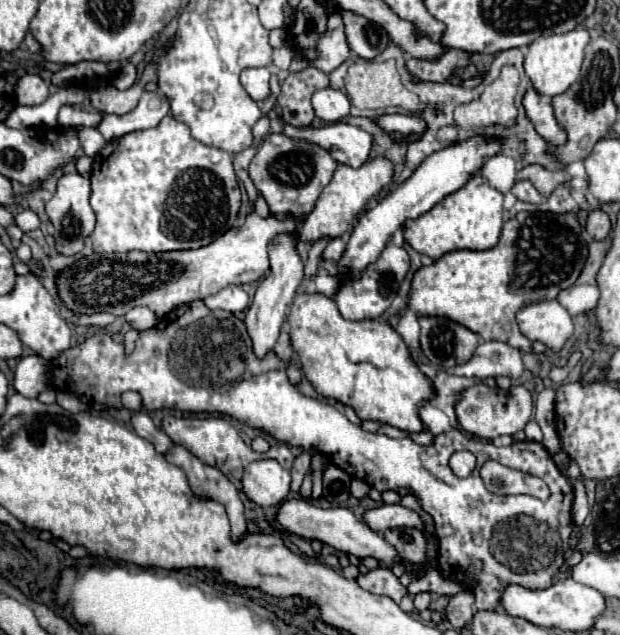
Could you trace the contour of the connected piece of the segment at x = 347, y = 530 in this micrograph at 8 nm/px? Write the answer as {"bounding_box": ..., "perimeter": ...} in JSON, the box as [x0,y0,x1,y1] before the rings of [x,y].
{"bounding_box":[276,500,438,578],"perimeter":[[[286,500],[278,514],[276,514],[276,520],[290,532],[298,534],[298,536],[304,536],[304,538],[310,538],[310,540],[320,540],[324,544],[330,544],[334,546],[336,550],[344,552],[344,554],[352,554],[352,556],[358,556],[358,558],[366,558],[366,556],[372,556],[376,558],[380,564],[384,566],[396,566],[396,564],[402,564],[406,568],[408,574],[418,574],[420,578],[426,574],[426,568],[432,566],[438,570],[438,562],[436,558],[430,558],[426,562],[408,562],[404,560],[398,550],[388,544],[384,540],[384,536],[380,532],[374,532],[362,518],[358,518],[352,510],[348,508],[328,508],[328,510],[322,510],[322,508],[316,508],[314,504],[306,502],[306,500]]]}

